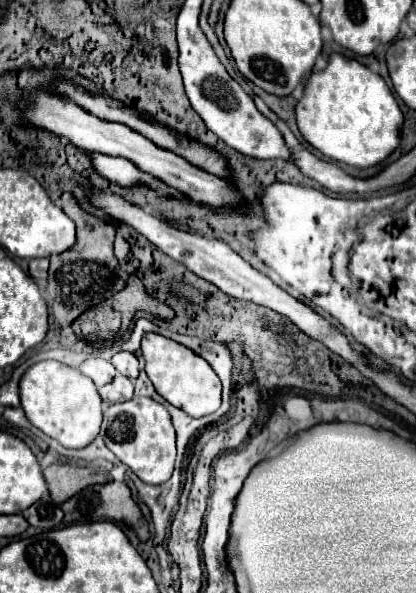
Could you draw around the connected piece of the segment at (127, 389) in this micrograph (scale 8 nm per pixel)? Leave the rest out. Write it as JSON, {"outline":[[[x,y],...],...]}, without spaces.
{"outline":[[[117,376],[113,382],[99,388],[99,394],[101,394],[105,406],[117,404],[117,402],[127,402],[133,398],[133,382],[127,380],[125,376]]]}

